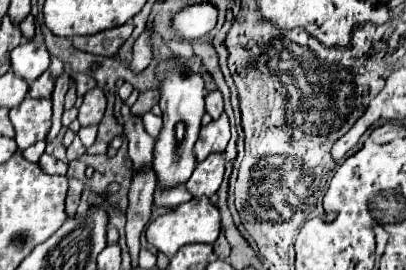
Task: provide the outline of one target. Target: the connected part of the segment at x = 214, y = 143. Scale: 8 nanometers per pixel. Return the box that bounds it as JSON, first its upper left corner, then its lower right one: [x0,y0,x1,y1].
[194,113,230,161]

